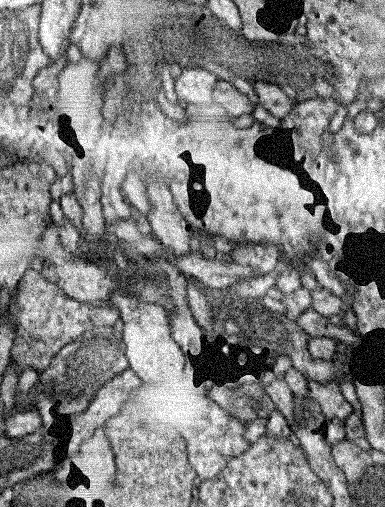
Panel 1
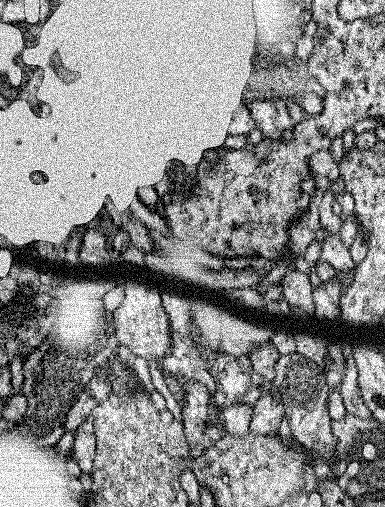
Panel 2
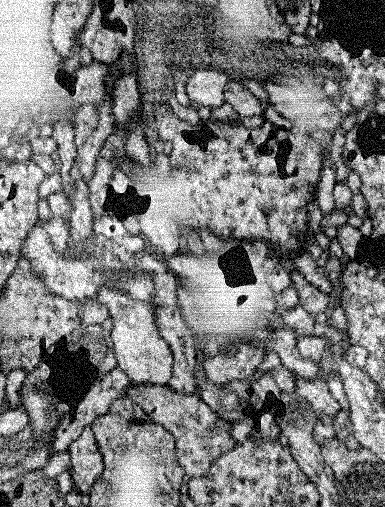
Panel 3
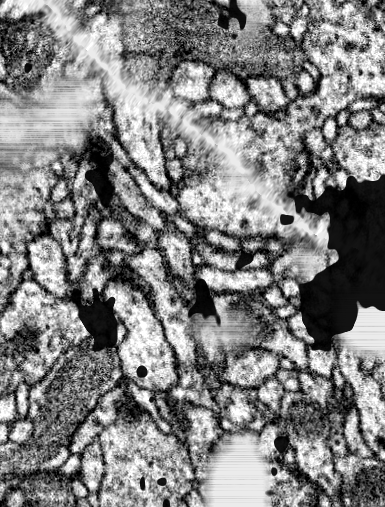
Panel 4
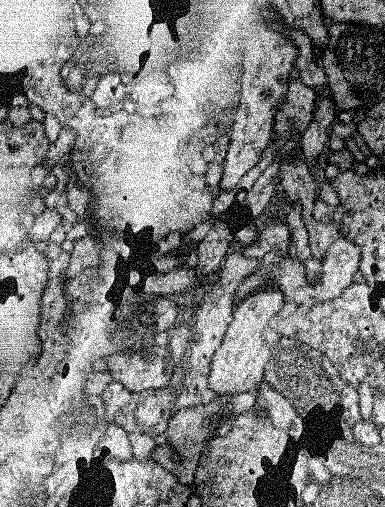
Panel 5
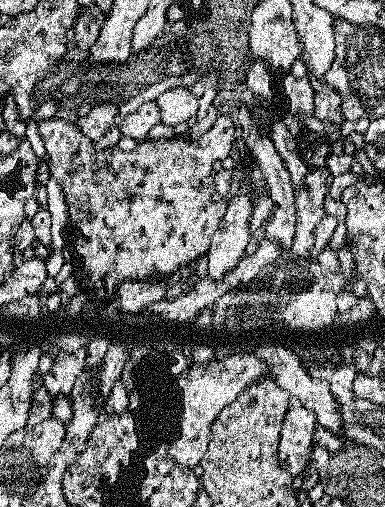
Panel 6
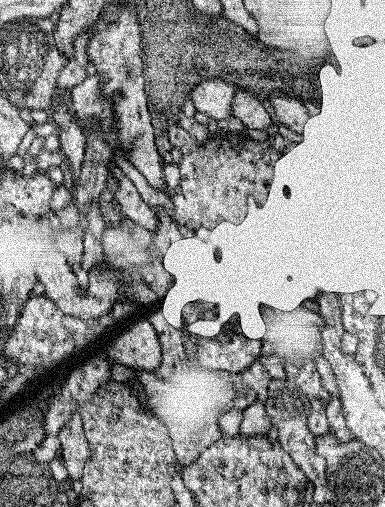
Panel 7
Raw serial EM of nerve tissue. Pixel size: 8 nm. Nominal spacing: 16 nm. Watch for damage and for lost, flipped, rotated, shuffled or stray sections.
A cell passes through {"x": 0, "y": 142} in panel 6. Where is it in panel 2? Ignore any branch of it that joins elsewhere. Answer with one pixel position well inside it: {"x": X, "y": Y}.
{"x": 363, "y": 141}

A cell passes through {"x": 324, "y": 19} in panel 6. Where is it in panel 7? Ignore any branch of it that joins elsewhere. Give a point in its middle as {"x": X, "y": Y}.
{"x": 85, "y": 4}

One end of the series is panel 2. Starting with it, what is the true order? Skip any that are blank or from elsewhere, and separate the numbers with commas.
2, 4, 5, 7, 3, 1, 6

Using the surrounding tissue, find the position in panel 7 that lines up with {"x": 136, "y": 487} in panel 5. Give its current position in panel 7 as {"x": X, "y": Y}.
{"x": 234, "y": 467}

